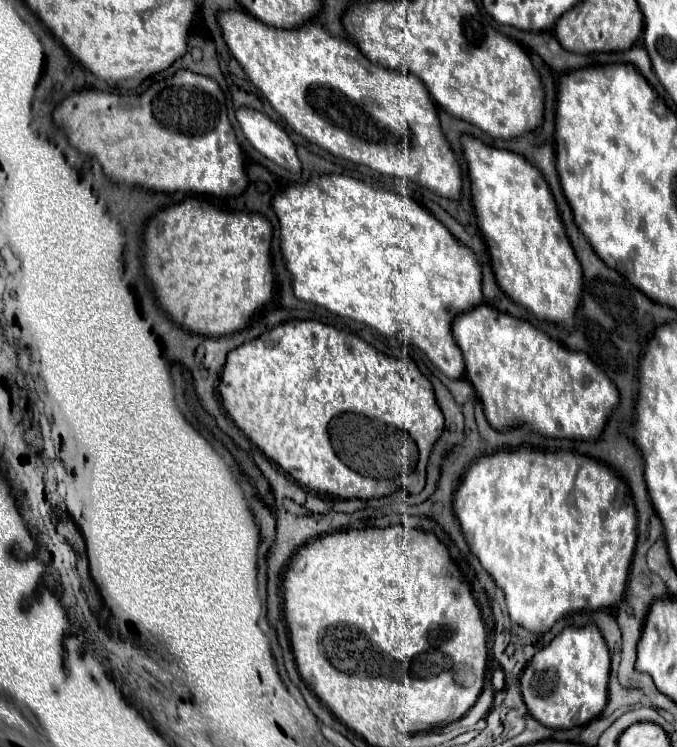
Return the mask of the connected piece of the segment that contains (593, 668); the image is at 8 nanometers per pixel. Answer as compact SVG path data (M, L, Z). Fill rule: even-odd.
M594 624L576 628L576 626L566 626L546 648L538 650L530 664L526 666L522 678L520 678L520 688L524 702L528 706L528 712L540 720L540 724L548 728L574 728L574 726L584 726L592 718L596 718L602 708L606 706L608 700L608 674L610 674L610 656L606 642L600 634L600 630Z

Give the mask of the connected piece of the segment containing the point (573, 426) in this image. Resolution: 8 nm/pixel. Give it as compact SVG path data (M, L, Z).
M478 304L454 318L452 336L462 350L466 376L482 402L484 416L496 430L528 424L550 438L590 440L600 434L610 408L618 404L616 386L584 352L564 348L528 320Z

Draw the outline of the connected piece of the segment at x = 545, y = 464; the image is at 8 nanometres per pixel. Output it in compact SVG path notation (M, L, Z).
M526 444L518 446L518 448L500 448L494 454L484 454L484 456L480 456L468 464L468 468L464 470L464 476L458 482L458 488L454 492L454 514L460 522L460 528L462 528L466 542L470 544L472 554L480 560L482 568L492 576L494 584L504 592L506 608L508 608L512 626L520 626L532 634L546 634L556 624L556 620L560 620L562 616L566 616L570 612L600 610L600 608L614 606L622 600L624 590L626 590L632 554L634 554L634 544L636 544L636 510L632 504L632 498L628 496L628 502L620 512L612 510L612 500L620 492L626 490L624 486L626 484L624 484L620 474L616 474L608 464L602 464L590 456L564 454L564 452L560 452L560 454L544 452L544 450L536 450L532 446L526 446Z

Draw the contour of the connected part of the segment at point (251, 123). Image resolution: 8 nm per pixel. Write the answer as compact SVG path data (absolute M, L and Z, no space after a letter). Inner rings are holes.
M238 108L236 110L238 124L246 136L246 140L268 160L276 162L282 168L292 172L300 172L300 160L296 156L296 148L288 134L272 122L266 114L252 110L252 108Z

